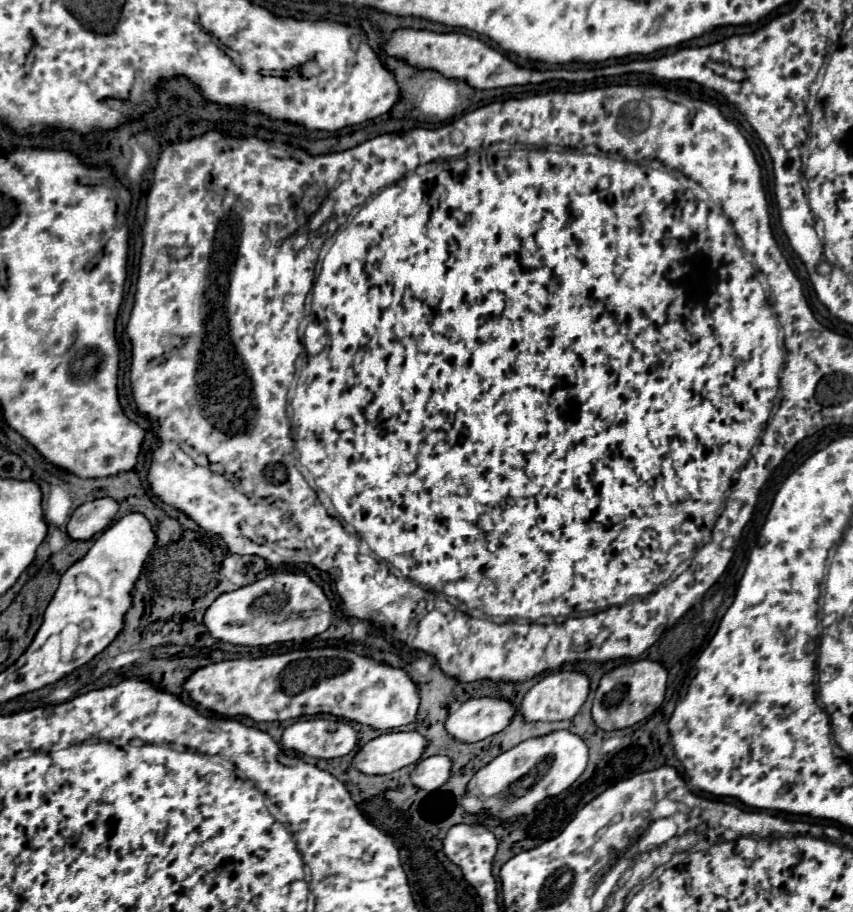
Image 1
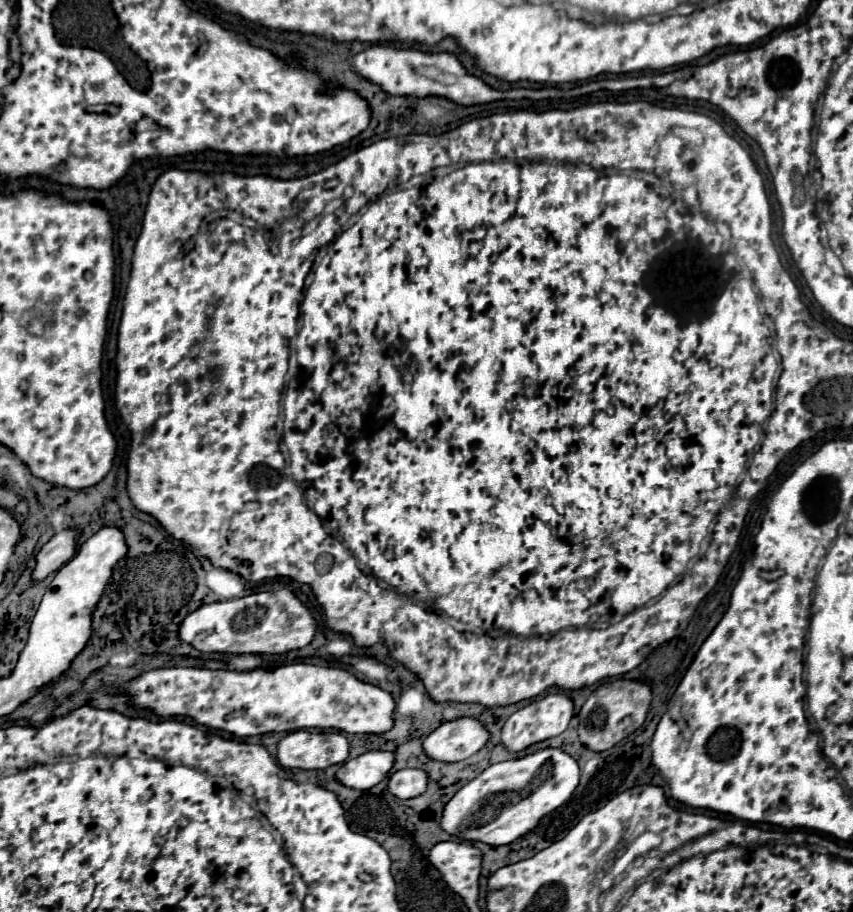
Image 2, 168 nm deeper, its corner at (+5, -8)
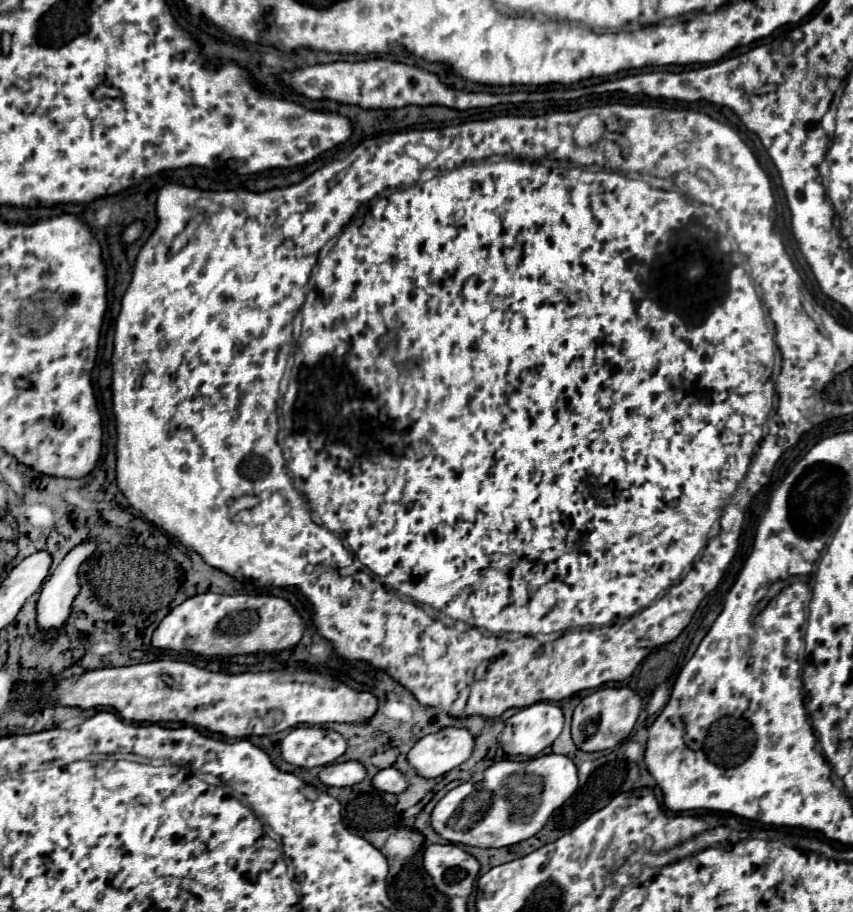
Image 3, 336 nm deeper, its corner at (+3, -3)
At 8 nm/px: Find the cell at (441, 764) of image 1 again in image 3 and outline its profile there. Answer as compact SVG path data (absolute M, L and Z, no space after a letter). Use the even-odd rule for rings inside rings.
M389 767L379 771L373 779L371 779L373 787L383 791L383 793L403 793L407 789L407 779L403 773L399 773L397 769Z

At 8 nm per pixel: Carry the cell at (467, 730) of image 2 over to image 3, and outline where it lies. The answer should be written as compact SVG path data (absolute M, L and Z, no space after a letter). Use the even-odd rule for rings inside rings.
M445 727L419 739L407 753L407 761L419 777L435 779L465 763L473 753L473 743L473 735L467 729Z

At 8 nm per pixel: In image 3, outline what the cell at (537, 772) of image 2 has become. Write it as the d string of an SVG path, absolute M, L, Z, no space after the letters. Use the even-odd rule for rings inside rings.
M543 755L529 761L497 761L479 783L451 789L433 809L431 827L449 843L467 847L507 847L539 833L551 813L577 789L577 767L565 755Z

